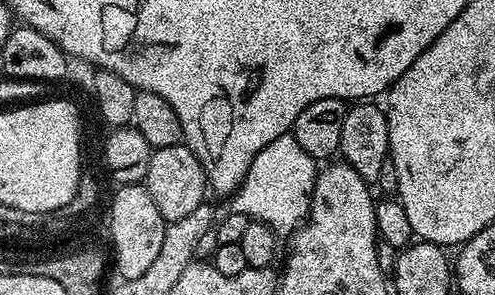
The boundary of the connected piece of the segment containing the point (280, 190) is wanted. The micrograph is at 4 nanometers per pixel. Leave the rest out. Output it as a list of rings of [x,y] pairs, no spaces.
[[[291,132],[284,133],[278,139],[274,139],[274,143],[270,143],[270,147],[262,147],[262,151],[255,153],[247,162],[244,178],[240,186],[236,188],[236,192],[230,197],[231,212],[241,213],[246,215],[249,221],[257,221],[270,227],[276,232],[277,238],[287,238],[308,219],[317,174],[317,162],[313,161],[310,155],[306,155],[306,151],[302,151],[302,147],[298,147],[298,139],[293,137]]]

